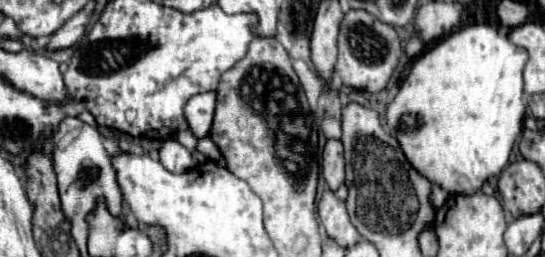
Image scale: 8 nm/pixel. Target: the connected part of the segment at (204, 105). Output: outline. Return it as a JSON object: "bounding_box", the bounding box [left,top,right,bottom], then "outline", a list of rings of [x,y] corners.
{"bounding_box":[184,93,216,139],"outline":[[[202,93],[188,101],[184,115],[196,139],[208,137],[210,125],[214,119],[214,107],[216,107],[216,93]]]}

